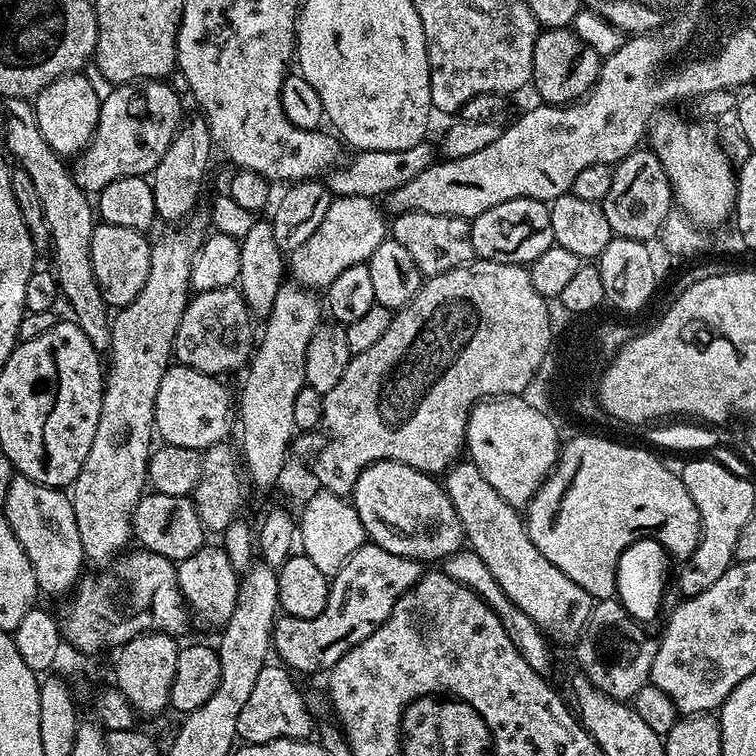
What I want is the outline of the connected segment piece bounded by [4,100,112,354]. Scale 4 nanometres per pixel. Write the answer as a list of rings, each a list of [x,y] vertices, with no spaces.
[[[8,100],[5,105],[4,140],[8,143],[7,155],[13,161],[16,159],[18,167],[30,174],[30,179],[38,190],[38,198],[42,198],[42,214],[46,218],[46,226],[52,239],[50,257],[56,263],[54,271],[60,284],[61,297],[65,301],[68,299],[75,324],[83,330],[86,338],[90,338],[96,351],[107,353],[112,343],[110,309],[98,290],[98,282],[94,278],[90,262],[90,238],[94,227],[93,201],[91,204],[88,201],[91,200],[89,193],[74,182],[69,165],[56,155],[50,142],[42,138],[35,107],[28,100]]]

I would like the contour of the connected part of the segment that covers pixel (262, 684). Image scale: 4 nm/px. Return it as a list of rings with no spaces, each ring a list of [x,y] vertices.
[[[275,663],[264,665],[262,674],[258,674],[254,681],[254,691],[251,692],[250,699],[242,705],[242,714],[238,714],[236,735],[244,744],[265,744],[278,738],[306,740],[313,735],[312,712],[296,685],[296,678],[287,667]]]

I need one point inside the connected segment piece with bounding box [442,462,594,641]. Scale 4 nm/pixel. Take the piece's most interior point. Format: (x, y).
(498, 533)

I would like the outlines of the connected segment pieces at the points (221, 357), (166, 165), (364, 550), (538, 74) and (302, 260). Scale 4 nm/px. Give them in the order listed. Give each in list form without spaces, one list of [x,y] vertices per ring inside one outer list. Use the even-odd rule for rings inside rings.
[[[239,287],[219,288],[209,292],[195,293],[189,299],[182,314],[182,322],[176,331],[174,356],[179,363],[207,376],[219,377],[220,372],[243,369],[251,361],[258,332],[252,329],[254,317],[246,306]]]
[[[196,114],[193,120],[185,119],[177,128],[166,154],[162,154],[162,162],[158,162],[158,166],[150,174],[156,215],[161,221],[180,222],[197,211],[196,202],[204,188],[204,175],[208,172],[208,159],[212,152],[214,153],[212,136],[203,115]]]
[[[365,542],[331,577],[326,610],[322,610],[318,618],[277,615],[276,623],[272,625],[271,642],[275,655],[277,652],[281,656],[279,659],[293,673],[327,673],[338,658],[342,658],[342,654],[358,646],[358,642],[370,638],[370,634],[374,634],[374,630],[390,618],[394,602],[403,592],[413,588],[421,575],[421,561],[395,556],[390,554],[390,550],[382,550],[382,546]]]
[[[571,27],[546,28],[534,42],[531,87],[536,87],[539,98],[546,104],[571,104],[588,95],[592,85],[600,78],[602,57],[582,38],[578,38]]]
[[[336,196],[326,216],[310,238],[290,253],[290,268],[296,271],[295,279],[309,290],[326,290],[338,274],[359,264],[367,264],[370,254],[389,235],[390,228],[384,224],[386,212],[371,196]]]

